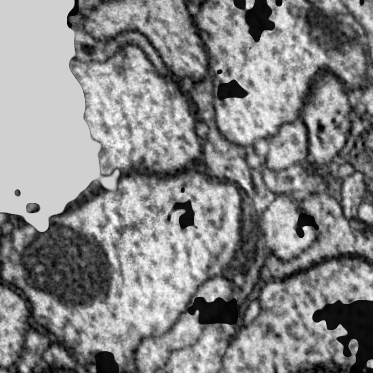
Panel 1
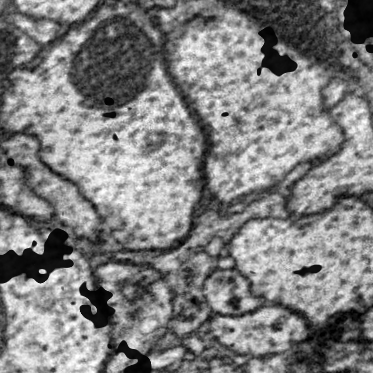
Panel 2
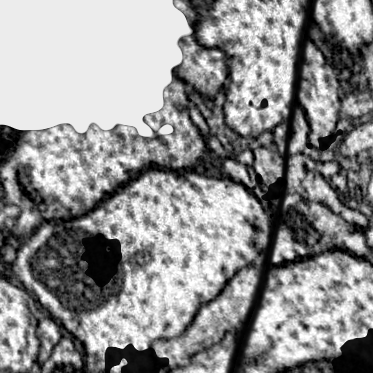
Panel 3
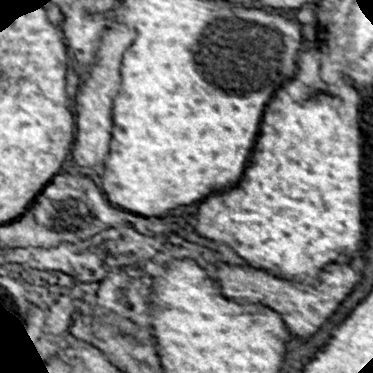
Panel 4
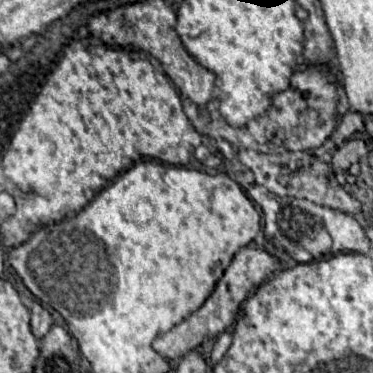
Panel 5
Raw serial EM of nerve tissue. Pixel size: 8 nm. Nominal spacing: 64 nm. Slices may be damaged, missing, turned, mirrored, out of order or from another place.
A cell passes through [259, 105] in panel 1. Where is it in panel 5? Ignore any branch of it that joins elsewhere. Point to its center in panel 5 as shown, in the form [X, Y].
[240, 22]

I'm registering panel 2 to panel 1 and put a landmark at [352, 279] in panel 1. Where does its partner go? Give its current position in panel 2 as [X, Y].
[86, 347]

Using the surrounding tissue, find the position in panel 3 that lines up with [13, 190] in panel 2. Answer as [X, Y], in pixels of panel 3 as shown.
[216, 363]

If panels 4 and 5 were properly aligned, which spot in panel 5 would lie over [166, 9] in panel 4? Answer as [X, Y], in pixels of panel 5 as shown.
[108, 347]

